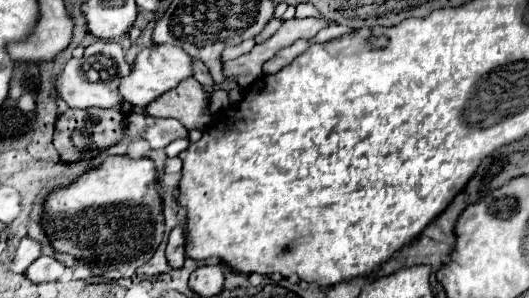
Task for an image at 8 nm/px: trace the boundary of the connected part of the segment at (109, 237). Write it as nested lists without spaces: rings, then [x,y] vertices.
[[[107,156],[99,166],[89,168],[67,186],[55,188],[45,198],[41,214],[41,228],[47,234],[51,248],[61,254],[71,254],[87,266],[91,264],[93,276],[101,276],[103,280],[133,276],[139,266],[151,260],[163,240],[163,202],[155,188],[155,182],[157,170],[149,158],[133,160],[127,156]]]

